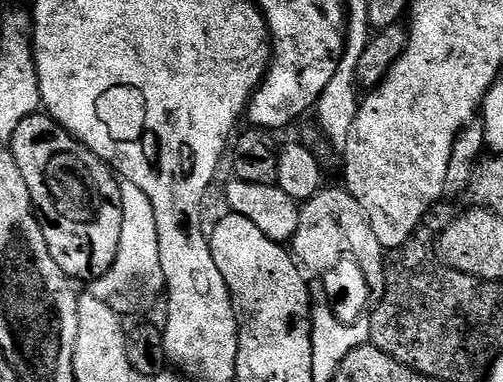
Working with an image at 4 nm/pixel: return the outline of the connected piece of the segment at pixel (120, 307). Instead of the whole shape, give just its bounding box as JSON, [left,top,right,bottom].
[91,182,161,316]

